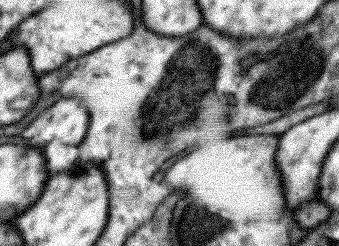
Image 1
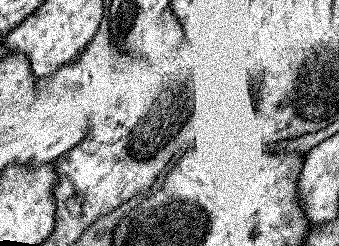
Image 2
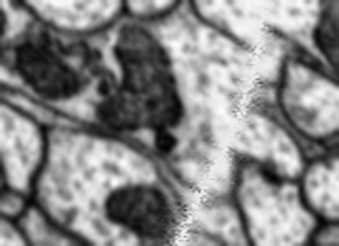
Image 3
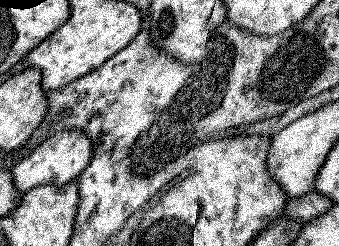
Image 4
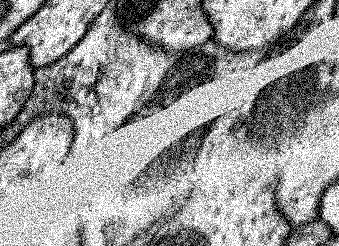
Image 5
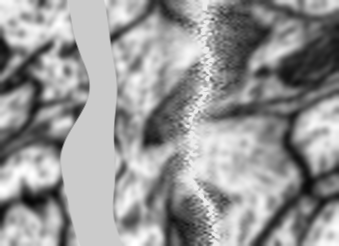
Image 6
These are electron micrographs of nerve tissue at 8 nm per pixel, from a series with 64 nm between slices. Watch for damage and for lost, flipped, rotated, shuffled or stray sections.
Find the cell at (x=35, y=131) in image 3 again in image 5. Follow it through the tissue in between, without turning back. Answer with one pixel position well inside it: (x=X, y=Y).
(x=303, y=183)

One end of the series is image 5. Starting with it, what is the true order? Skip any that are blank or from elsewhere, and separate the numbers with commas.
5, 2, 4, 6, 1, 3

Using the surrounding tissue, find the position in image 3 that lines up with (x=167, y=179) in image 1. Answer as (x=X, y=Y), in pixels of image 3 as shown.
(x=163, y=177)

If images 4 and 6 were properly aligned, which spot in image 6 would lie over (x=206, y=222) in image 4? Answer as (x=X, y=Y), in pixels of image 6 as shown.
(x=228, y=210)

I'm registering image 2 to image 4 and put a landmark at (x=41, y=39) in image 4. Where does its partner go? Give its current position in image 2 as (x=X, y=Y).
(x=21, y=21)

